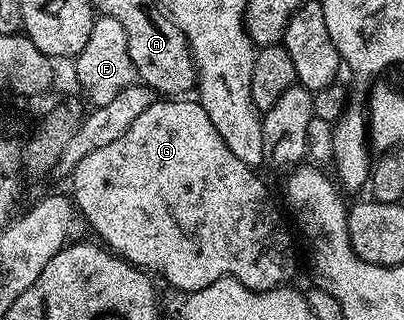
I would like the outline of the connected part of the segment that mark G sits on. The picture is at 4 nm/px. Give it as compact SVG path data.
M154 99L119 139L83 155L71 174L77 184L71 197L80 216L85 216L86 223L117 256L161 276L167 284L182 289L182 294L211 287L221 277L233 277L258 293L282 288L292 282L297 269L294 234L281 222L282 210L273 206L268 187L257 178L258 170L243 163L223 143L200 101L185 100L189 99Z

